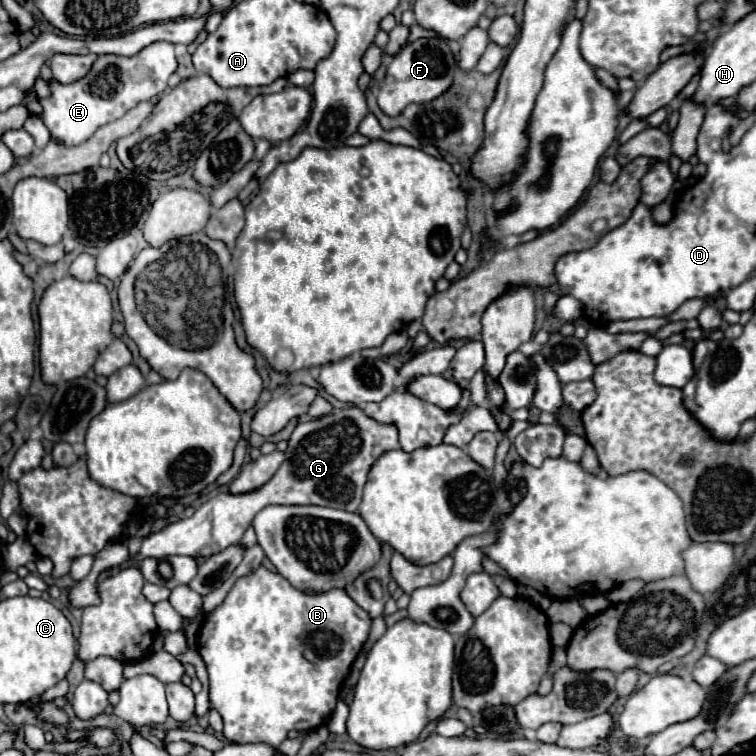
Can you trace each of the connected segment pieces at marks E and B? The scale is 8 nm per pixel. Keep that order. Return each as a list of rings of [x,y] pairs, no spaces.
[[[152,43],[136,57],[120,55],[100,55],[86,77],[74,83],[58,83],[52,79],[48,83],[50,95],[40,99],[42,121],[48,127],[52,139],[66,147],[84,143],[98,127],[122,117],[128,109],[136,107],[140,101],[148,101],[166,89],[168,77],[176,71],[176,55],[172,43]]]
[[[264,565],[240,577],[222,605],[202,621],[196,637],[210,677],[210,701],[224,719],[226,739],[278,747],[288,731],[314,729],[326,721],[370,625],[370,615],[344,589],[302,593]]]

